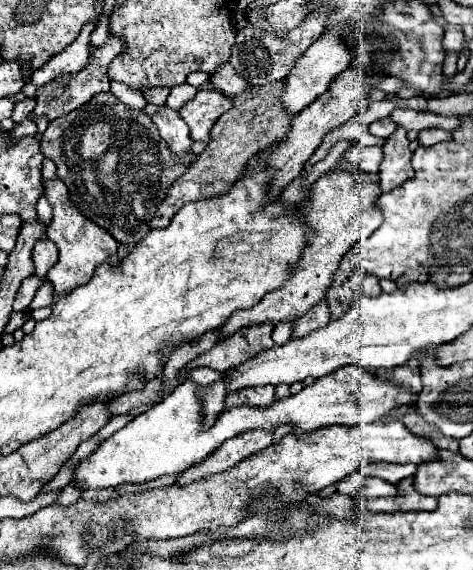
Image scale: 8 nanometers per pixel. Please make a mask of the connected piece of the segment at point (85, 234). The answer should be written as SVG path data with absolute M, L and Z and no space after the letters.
M43 179L43 191L45 191L45 197L47 197L49 205L53 207L53 221L47 229L47 237L59 249L59 261L49 269L47 279L53 283L53 289L55 289L57 295L65 295L65 293L73 291L75 287L85 285L89 281L89 277L93 277L95 269L101 263L111 263L111 265L119 263L117 241L105 229L101 229L97 223L87 219L71 203L69 191L63 185L61 179Z

